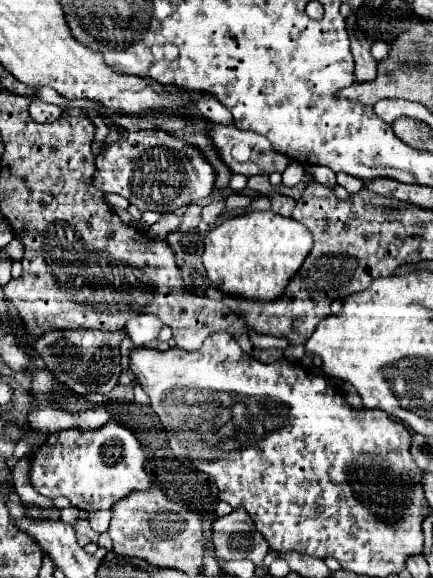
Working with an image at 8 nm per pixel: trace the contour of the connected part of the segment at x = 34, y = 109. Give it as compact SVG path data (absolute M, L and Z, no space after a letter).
M33 100L29 106L29 114L31 118L35 118L35 122L47 124L47 122L55 122L61 116L61 108L55 104L47 104L43 100Z

